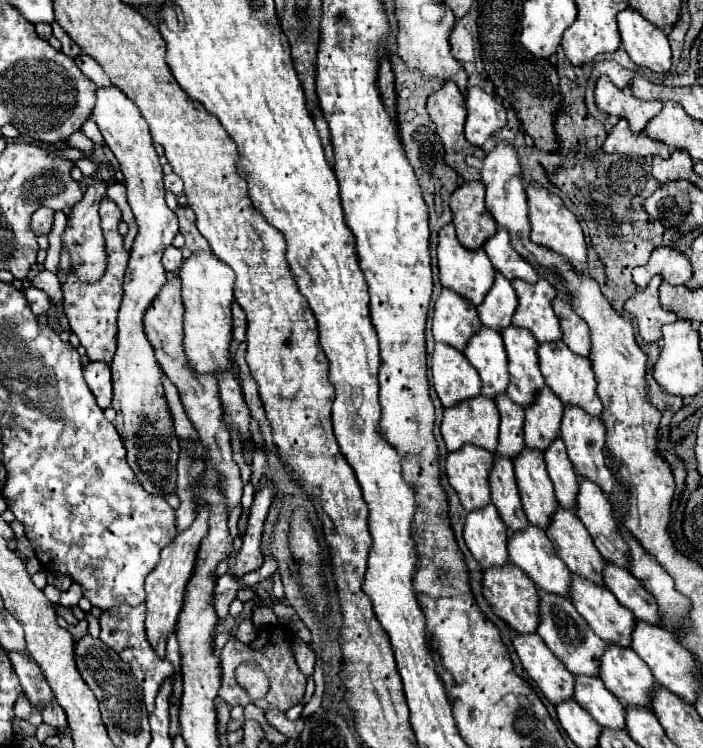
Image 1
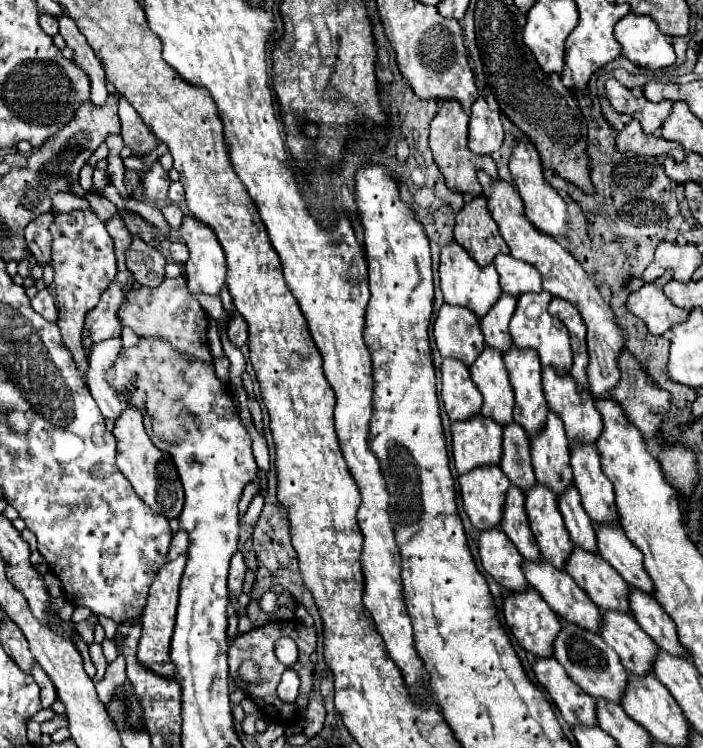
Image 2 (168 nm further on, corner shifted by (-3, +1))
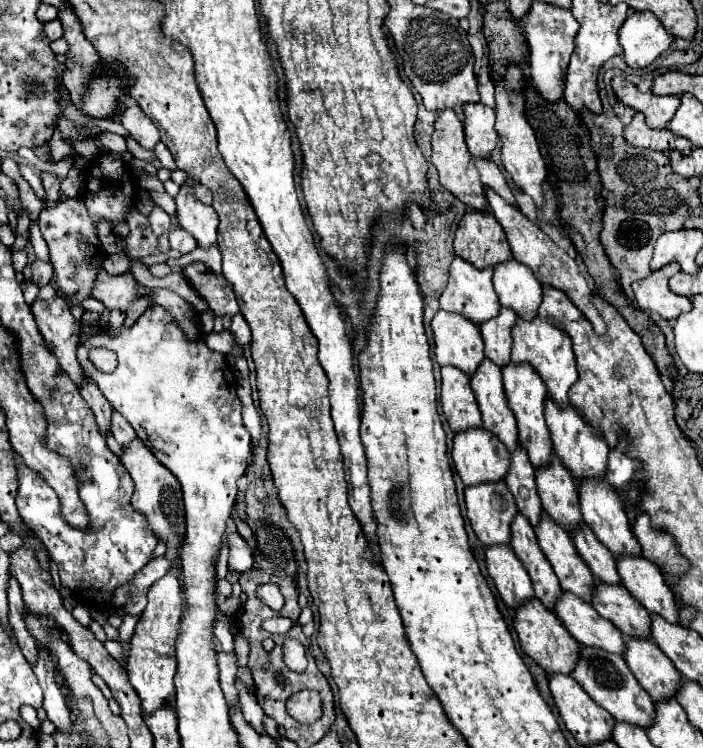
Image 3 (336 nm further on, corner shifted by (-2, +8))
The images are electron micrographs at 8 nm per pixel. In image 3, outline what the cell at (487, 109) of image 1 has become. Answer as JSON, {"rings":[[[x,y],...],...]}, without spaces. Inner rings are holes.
{"rings":[[[482,103],[464,105],[464,133],[466,145],[474,157],[488,157],[498,143],[498,133],[494,129],[496,111]]]}

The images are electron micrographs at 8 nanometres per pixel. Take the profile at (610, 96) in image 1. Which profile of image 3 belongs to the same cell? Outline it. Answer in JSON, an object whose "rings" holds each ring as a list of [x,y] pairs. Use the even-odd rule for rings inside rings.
{"rings":[[[622,75],[612,79],[612,89],[614,89],[616,97],[624,105],[644,113],[646,115],[646,123],[650,127],[658,127],[658,129],[668,125],[668,121],[674,117],[674,113],[676,113],[676,109],[680,105],[680,99],[676,95],[660,97],[660,95],[654,95],[654,93],[640,93]]]}

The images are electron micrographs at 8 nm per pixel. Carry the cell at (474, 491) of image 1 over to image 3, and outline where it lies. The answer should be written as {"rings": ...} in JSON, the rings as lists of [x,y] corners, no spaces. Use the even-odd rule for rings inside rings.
{"rings":[[[488,481],[464,489],[468,519],[484,545],[510,543],[510,523],[518,507],[504,481]]]}

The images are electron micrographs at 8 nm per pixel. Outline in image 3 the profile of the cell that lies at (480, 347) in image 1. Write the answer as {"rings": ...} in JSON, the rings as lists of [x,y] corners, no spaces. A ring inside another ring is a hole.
{"rings":[[[484,359],[480,367],[474,371],[470,385],[474,389],[480,413],[482,413],[482,425],[496,433],[500,441],[512,451],[518,445],[518,429],[514,413],[508,407],[504,385],[502,385],[502,369],[494,365],[490,359]]]}

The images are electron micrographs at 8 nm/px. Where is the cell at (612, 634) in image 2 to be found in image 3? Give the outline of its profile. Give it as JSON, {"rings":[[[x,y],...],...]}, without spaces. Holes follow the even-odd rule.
{"rings":[[[626,637],[624,659],[654,701],[674,695],[680,673],[674,669],[668,655],[648,637]]]}

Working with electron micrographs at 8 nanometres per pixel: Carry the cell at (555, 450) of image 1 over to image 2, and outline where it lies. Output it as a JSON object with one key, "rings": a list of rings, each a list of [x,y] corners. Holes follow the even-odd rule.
{"rings":[[[569,486],[565,494],[559,498],[559,510],[563,514],[573,544],[585,548],[587,552],[597,552],[597,534],[591,518],[581,506],[581,496],[575,486]]]}

